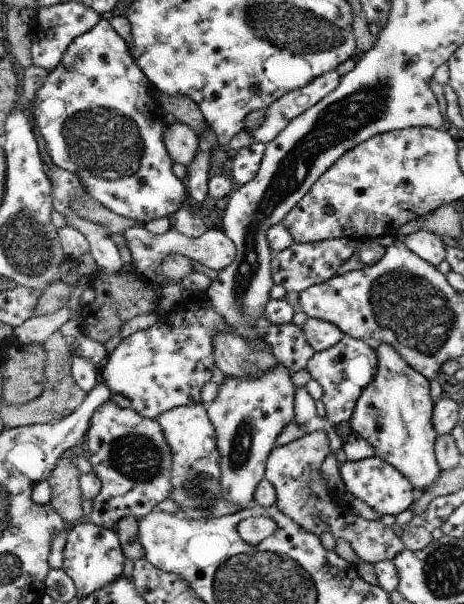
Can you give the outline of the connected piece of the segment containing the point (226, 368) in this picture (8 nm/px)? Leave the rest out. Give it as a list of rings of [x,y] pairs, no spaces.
[[[228,330],[212,338],[213,360],[224,375],[248,380],[272,370],[278,359],[268,350],[262,350]]]

